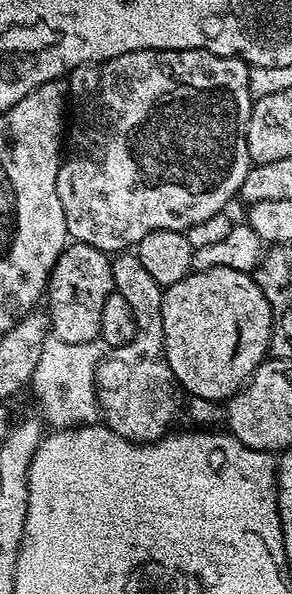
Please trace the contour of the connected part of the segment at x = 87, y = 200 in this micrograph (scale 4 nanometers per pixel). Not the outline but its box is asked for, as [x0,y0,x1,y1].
[58,49,254,255]

